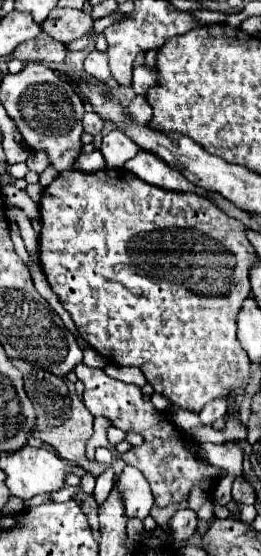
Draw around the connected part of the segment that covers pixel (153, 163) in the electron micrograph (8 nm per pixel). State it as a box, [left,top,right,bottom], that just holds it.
[124,152,206,196]

